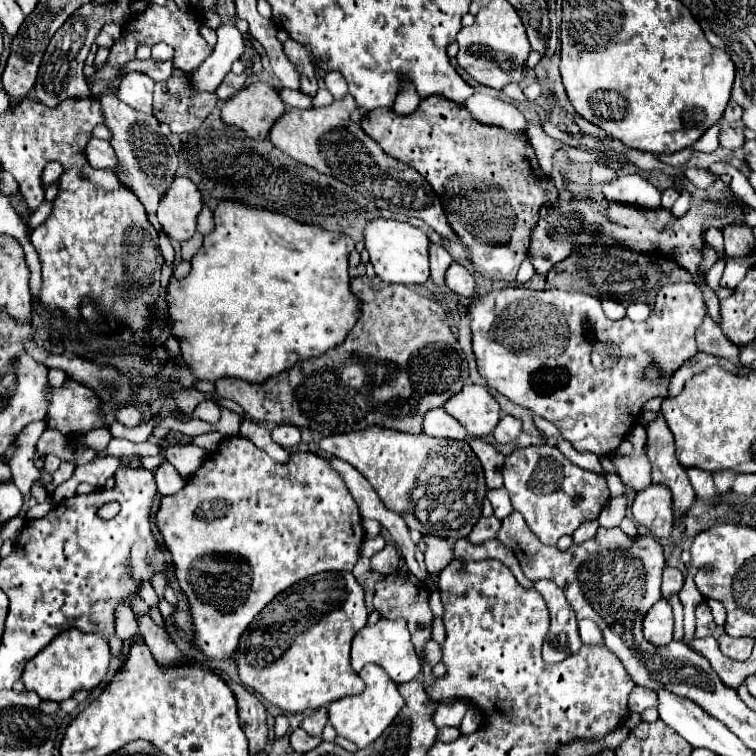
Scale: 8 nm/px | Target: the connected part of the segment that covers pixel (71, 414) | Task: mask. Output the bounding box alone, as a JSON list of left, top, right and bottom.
[46,378,104,438]

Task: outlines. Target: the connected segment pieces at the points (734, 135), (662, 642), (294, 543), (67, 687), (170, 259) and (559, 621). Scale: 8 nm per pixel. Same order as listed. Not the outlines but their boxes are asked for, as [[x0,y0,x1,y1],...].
[[720,128,744,150],[642,600,674,646],[158,436,364,660],[22,630,110,702],[159,232,175,267],[534,580,582,662]]

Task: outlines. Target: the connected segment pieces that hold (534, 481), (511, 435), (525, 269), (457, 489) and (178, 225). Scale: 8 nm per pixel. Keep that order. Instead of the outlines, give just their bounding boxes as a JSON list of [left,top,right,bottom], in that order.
[[502,444,610,546],[492,416,522,444],[516,258,534,284],[320,426,488,540],[156,178,202,242]]

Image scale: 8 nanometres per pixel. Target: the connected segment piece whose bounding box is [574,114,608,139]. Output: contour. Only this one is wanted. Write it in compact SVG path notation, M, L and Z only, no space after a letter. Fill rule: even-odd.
M578 114L575 115L574 121L576 124L579 125L579 127L586 135L598 136L601 139L608 137L608 135L602 129L597 127L595 124L592 124L591 122L587 121L586 119L582 118Z

